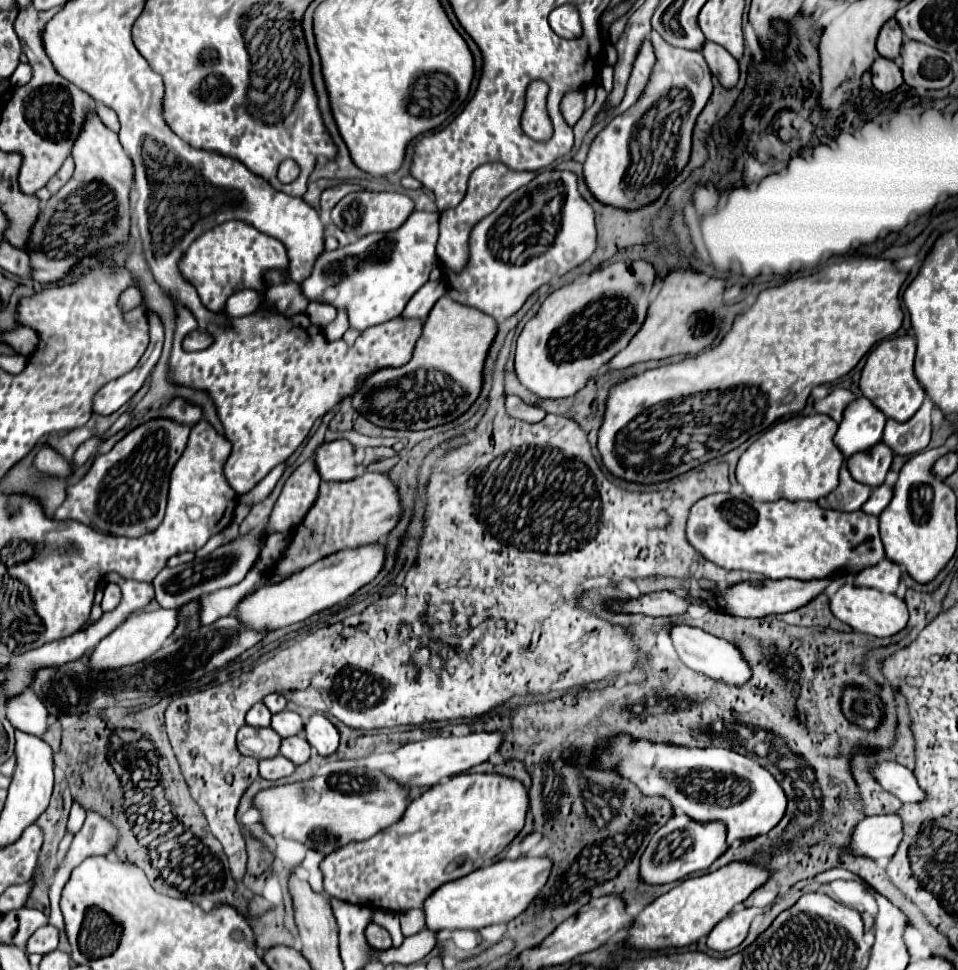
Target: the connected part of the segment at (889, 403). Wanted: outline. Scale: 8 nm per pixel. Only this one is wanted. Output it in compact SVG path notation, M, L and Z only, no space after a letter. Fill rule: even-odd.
M901 336L901 338L889 338L877 344L865 362L865 368L861 372L861 394L877 406L887 418L893 418L897 422L907 422L923 404L925 400L925 390L915 378L913 372L913 358L915 358L915 340L911 336Z

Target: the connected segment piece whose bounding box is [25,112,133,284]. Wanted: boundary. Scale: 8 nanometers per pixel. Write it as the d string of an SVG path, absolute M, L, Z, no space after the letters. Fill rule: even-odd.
M89 112L85 116L79 136L71 148L71 156L75 160L73 178L43 204L41 216L37 216L29 232L29 240L25 244L25 252L29 254L29 262L31 262L31 278L41 284L51 284L61 280L83 256L95 254L99 248L111 244L123 244L129 238L129 222L131 222L129 188L133 180L133 162L119 144L117 134L111 132L105 124L101 124L97 112Z

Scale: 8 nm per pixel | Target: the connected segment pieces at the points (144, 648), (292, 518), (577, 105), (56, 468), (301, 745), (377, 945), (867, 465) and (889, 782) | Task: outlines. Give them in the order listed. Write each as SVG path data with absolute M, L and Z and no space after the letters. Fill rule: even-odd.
M159 608L155 612L131 614L123 624L119 624L109 636L105 636L97 644L97 648L93 650L89 662L93 662L93 666L97 666L99 670L137 664L137 662L149 658L151 654L155 654L165 644L165 640L171 638L177 624L179 624L179 610L163 610L163 608Z
M309 458L287 478L265 530L271 534L271 532L287 532L297 528L297 524L303 522L305 514L317 502L319 484L321 476L317 472L313 458Z
M583 88L571 90L561 98L561 114L563 114L563 120L571 128L577 124L577 120L583 116L583 112L585 112L585 90Z
M43 446L39 450L39 454L35 456L35 466L49 476L67 476L71 472L71 466L67 464L67 460L63 456L59 456L55 450L51 450L49 446Z
M301 734L281 740L281 754L297 766L305 764L309 760L309 752L311 752L311 746L305 740L305 736L301 736Z
M369 924L365 928L365 938L367 944L375 950L389 950L391 948L391 936L383 926L379 924Z
M879 442L877 446L873 446L869 450L853 454L847 460L847 470L851 472L851 476L857 482L877 488L885 482L891 460L893 460L893 450L887 444Z
M883 762L873 768L873 776L877 782L891 794L895 794L903 804L911 802L923 802L927 796L919 788L913 772L905 770L905 766L897 762Z

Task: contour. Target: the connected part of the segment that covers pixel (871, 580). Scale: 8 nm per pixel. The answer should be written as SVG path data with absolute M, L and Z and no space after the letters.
M883 558L871 570L863 570L863 574L857 574L853 578L853 584L857 588L873 588L877 592L895 594L899 588L899 580L901 580L901 568Z

